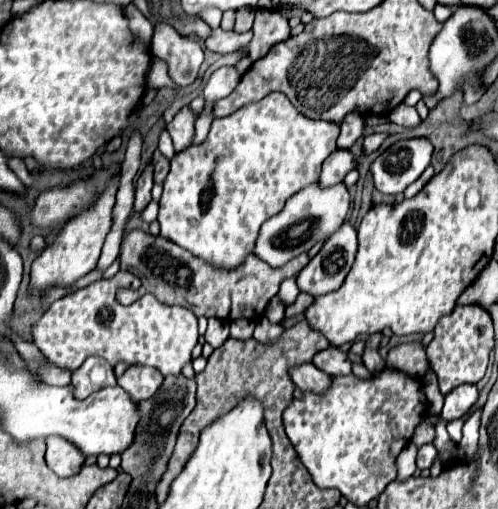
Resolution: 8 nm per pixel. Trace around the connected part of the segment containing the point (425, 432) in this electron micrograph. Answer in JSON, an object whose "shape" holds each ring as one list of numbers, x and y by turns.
{"shape":[[429,416,417,426,417,430,415,430,415,434,413,434,413,444,417,446,417,448,421,448,423,444,429,444,429,442,433,442,433,436,435,436,435,428,431,426,431,422,429,422]]}

